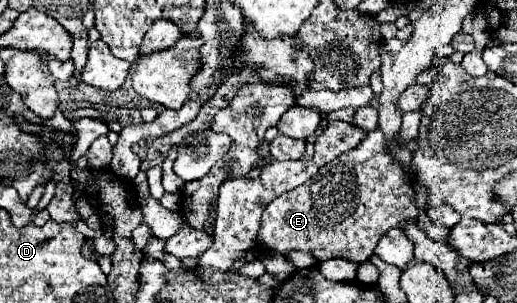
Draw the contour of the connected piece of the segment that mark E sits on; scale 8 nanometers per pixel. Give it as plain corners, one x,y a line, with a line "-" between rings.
377,129
373,133
367,133
365,139
353,151
347,151
339,155
337,159
333,159
331,163
327,163
325,167
321,167
301,187
271,201
263,211
261,231
257,241
265,245
267,249
281,255
289,251
305,251
315,255
319,261
341,257
341,259
353,259
363,263
373,255
379,239
389,229
401,227
405,219
417,219
417,217
419,217
419,211
417,211
417,205
413,203
413,187
409,185
399,165
393,163
391,155
387,155
385,137

